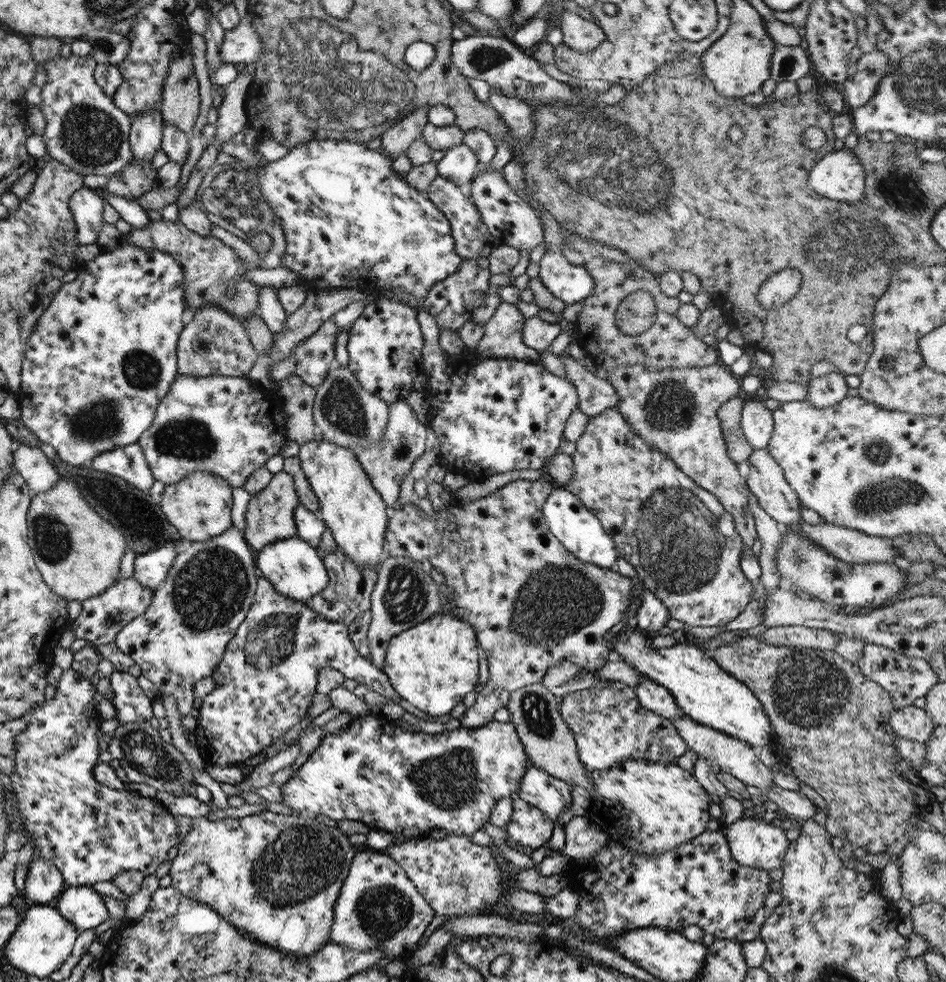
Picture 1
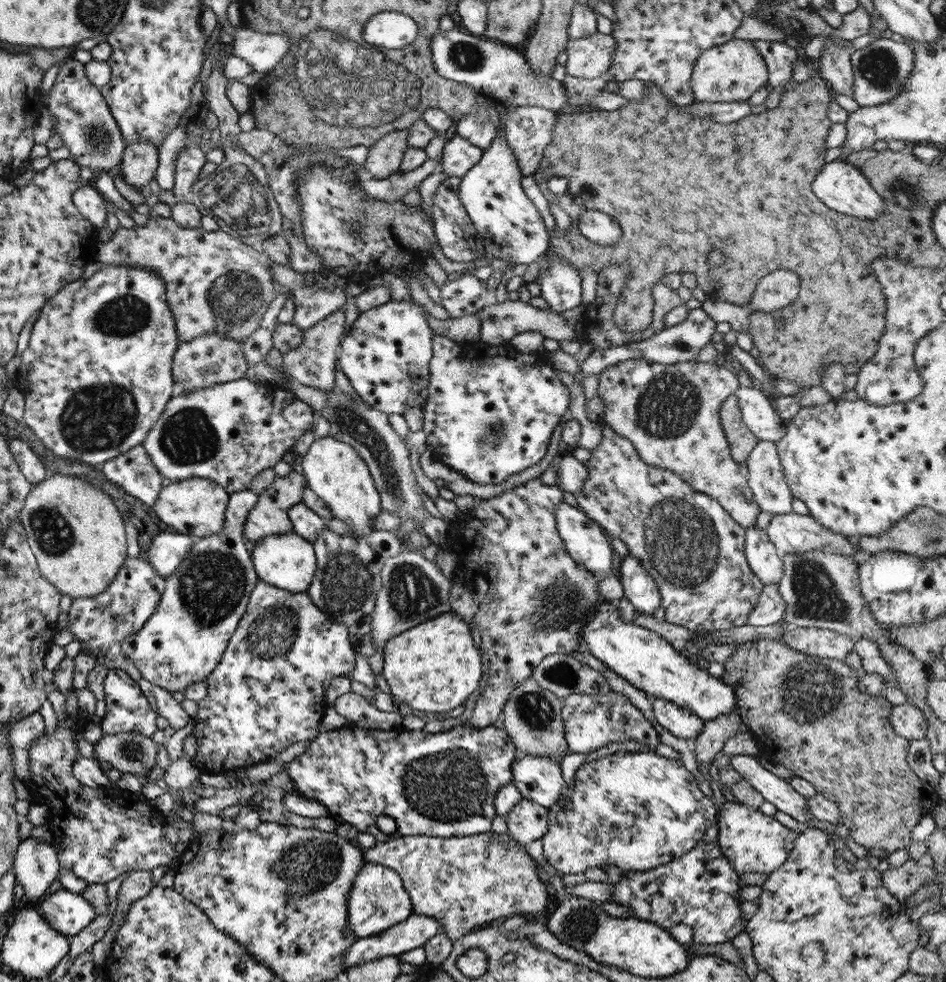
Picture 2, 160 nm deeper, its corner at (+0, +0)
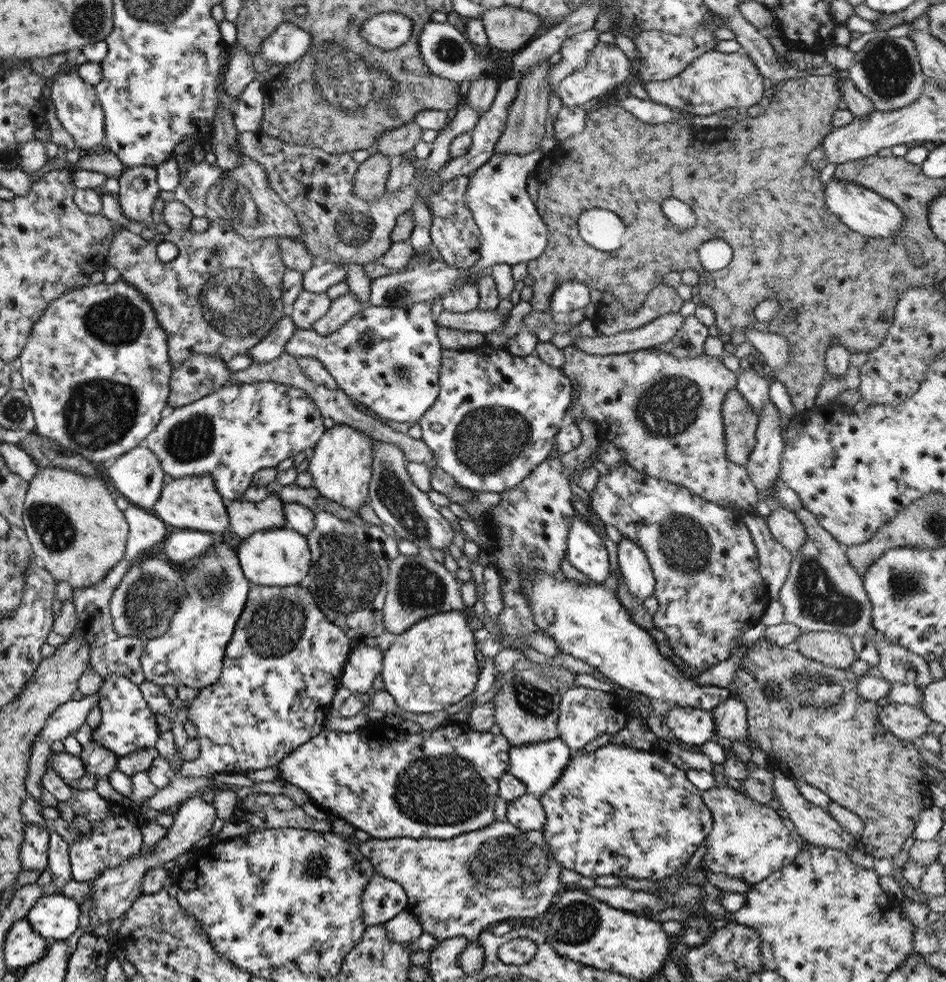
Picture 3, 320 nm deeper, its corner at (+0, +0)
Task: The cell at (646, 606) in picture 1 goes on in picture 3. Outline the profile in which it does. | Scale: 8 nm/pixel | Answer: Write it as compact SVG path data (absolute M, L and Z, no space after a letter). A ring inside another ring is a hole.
M621 536L616 546L618 571L627 590L639 600L652 596L654 576L645 553L632 540Z

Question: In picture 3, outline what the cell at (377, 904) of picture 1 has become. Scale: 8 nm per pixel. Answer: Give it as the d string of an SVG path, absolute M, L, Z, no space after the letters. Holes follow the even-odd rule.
M374 872L361 895L364 926L391 920L406 909L406 894L400 884Z

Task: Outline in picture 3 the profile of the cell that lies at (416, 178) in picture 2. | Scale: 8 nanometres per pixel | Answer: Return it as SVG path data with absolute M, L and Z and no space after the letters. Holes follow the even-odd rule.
M462 102L450 114L449 122L429 144L431 152L424 161L419 175L413 176L411 183L401 191L373 199L371 203L353 195L353 180L360 165L353 161L350 153L332 155L310 144L293 144L280 141L261 130L240 132L236 138L243 154L251 161L263 166L269 187L281 198L297 218L303 230L301 242L311 253L312 264L352 262L363 264L378 260L391 246L389 234L394 228L395 219L409 211L417 198L417 188L429 181L450 159L450 140L461 133L467 133L477 122L478 114Z

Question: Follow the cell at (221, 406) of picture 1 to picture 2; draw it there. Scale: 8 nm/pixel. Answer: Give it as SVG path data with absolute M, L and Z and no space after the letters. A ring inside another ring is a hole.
M244 376L191 392L175 390L140 445L157 472L171 483L199 477L216 482L227 494L245 490L258 472L275 466L303 433L314 429L316 412L286 389L270 382L254 383Z

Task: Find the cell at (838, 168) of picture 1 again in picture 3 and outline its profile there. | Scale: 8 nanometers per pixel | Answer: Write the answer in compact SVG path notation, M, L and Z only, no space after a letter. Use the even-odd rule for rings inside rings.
M829 180L829 183L823 186L823 201L825 201L828 211L837 220L847 226L849 230L865 237L891 237L891 235L903 230L903 213L900 208L895 203L882 198L879 194L859 185Z

